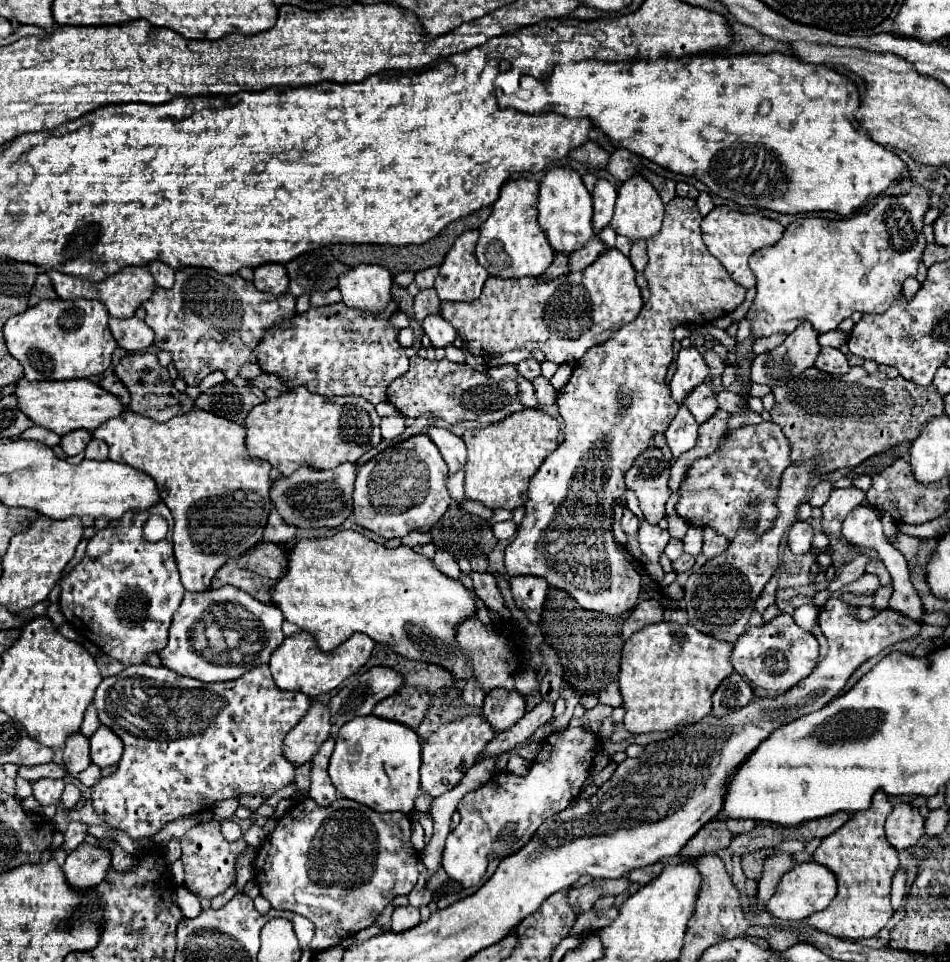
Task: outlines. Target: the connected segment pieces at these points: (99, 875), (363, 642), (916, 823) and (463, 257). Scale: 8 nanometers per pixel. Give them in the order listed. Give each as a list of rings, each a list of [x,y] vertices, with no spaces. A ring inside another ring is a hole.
[[[81,843],[75,851],[67,855],[63,873],[69,887],[75,893],[87,891],[103,881],[103,875],[111,863],[111,853],[101,845]]]
[[[299,631],[291,637],[285,637],[285,641],[279,645],[279,649],[271,655],[269,667],[271,667],[273,679],[279,689],[301,691],[313,699],[321,693],[333,691],[341,681],[345,681],[359,667],[363,667],[367,663],[367,659],[371,657],[373,647],[375,647],[375,643],[371,637],[367,637],[363,633],[353,633],[345,643],[341,643],[333,651],[325,653],[315,647],[315,641],[311,635],[307,635],[305,631]]]
[[[899,803],[887,817],[885,823],[887,839],[897,849],[915,847],[917,841],[923,837],[923,817],[917,807],[909,803]]]
[[[465,231],[445,255],[435,279],[435,291],[441,301],[473,301],[481,295],[489,273],[475,259],[477,237],[479,231]]]

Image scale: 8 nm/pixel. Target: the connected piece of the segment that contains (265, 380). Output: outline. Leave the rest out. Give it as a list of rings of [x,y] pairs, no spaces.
[[[267,373],[267,375],[261,375],[261,377],[257,377],[257,379],[251,379],[251,385],[255,385],[255,387],[259,387],[259,389],[267,389],[267,387],[275,387],[275,389],[279,389],[281,393],[283,391],[287,391],[287,385],[277,377],[277,375],[271,375],[271,373]]]

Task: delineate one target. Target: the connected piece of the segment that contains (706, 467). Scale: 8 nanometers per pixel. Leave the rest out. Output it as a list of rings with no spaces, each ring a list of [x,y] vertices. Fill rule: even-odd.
[[[763,421],[759,425],[739,427],[715,451],[715,455],[699,459],[687,469],[677,513],[687,519],[689,525],[711,525],[729,539],[739,529],[741,515],[747,515],[747,503],[759,503],[757,509],[751,507],[751,519],[767,527],[767,523],[775,519],[775,505],[771,503],[771,499],[775,499],[775,485],[789,463],[789,441],[777,423]]]

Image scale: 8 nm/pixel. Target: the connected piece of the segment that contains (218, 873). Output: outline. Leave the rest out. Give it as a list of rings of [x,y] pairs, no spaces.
[[[213,819],[205,825],[195,825],[181,837],[183,847],[183,865],[185,865],[185,885],[205,899],[213,899],[221,895],[227,887],[231,887],[237,879],[237,859],[246,849],[247,844],[243,838],[235,842],[225,841],[219,829],[219,821]]]

